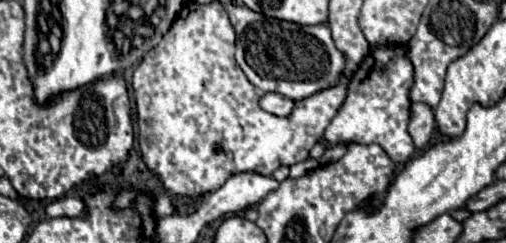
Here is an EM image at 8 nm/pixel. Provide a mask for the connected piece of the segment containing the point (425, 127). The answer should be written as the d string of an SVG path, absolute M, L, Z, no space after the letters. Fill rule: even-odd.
M411 104L411 120L409 120L409 136L415 142L415 148L423 148L435 130L435 114L427 104Z

